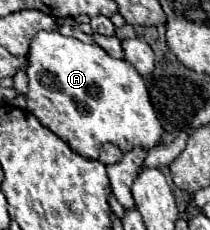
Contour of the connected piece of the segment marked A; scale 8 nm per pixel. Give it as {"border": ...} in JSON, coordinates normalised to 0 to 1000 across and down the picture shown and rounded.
{"border":[[[200,130],[152,174],[124,322],[143,348],[143,383],[124,409],[133,487],[162,496],[267,591],[305,600],[305,617],[324,617],[324,635],[343,635],[343,652],[362,652],[381,678],[438,696],[467,687],[467,661],[505,617],[562,635],[581,661],[629,652],[629,635],[686,635],[686,652],[714,652],[762,626],[781,557],[724,470],[686,339],[638,304],[629,278],[514,243],[495,217],[476,217],[476,200],[400,191],[362,165],[295,157],[267,130]]]}

